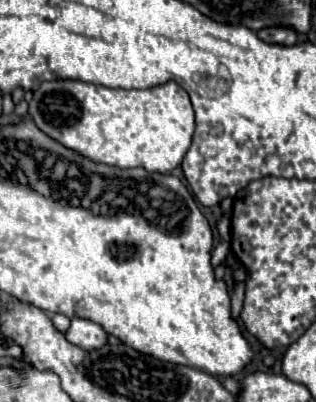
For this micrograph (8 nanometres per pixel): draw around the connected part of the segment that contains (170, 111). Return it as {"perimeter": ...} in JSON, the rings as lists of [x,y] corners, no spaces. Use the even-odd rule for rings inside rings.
{"perimeter":[[[79,80],[45,82],[29,102],[29,116],[41,132],[93,162],[115,168],[143,166],[159,174],[181,164],[195,128],[193,106],[177,82],[147,90],[113,90]]]}

